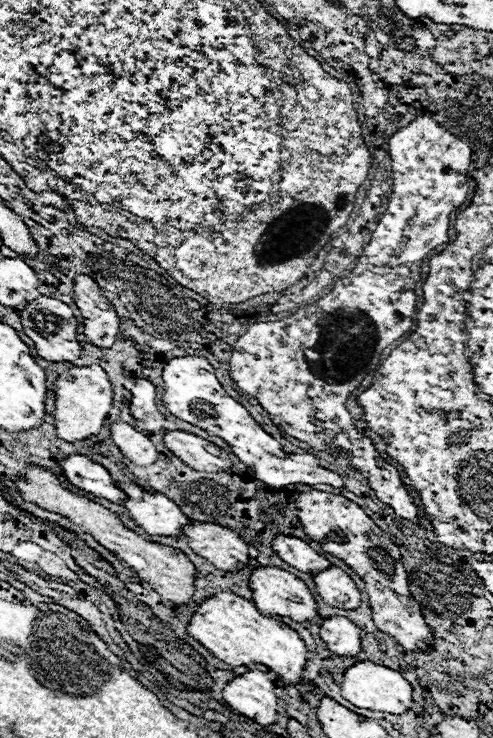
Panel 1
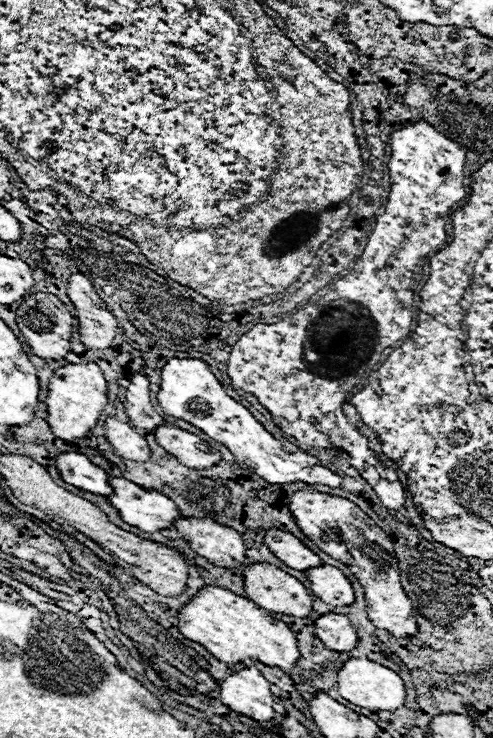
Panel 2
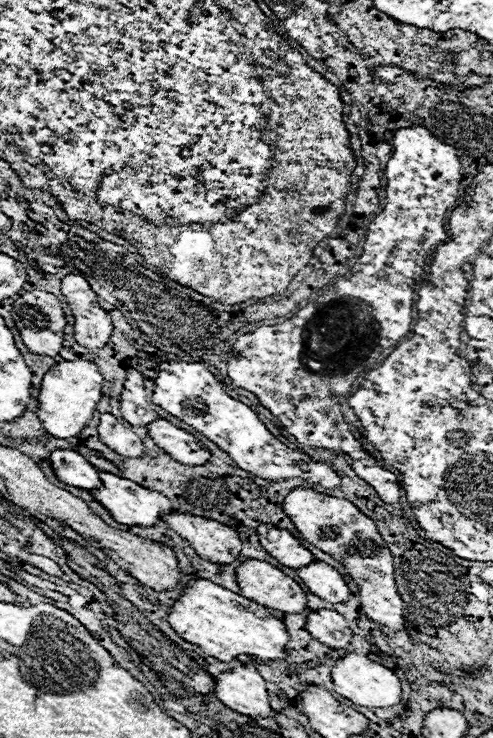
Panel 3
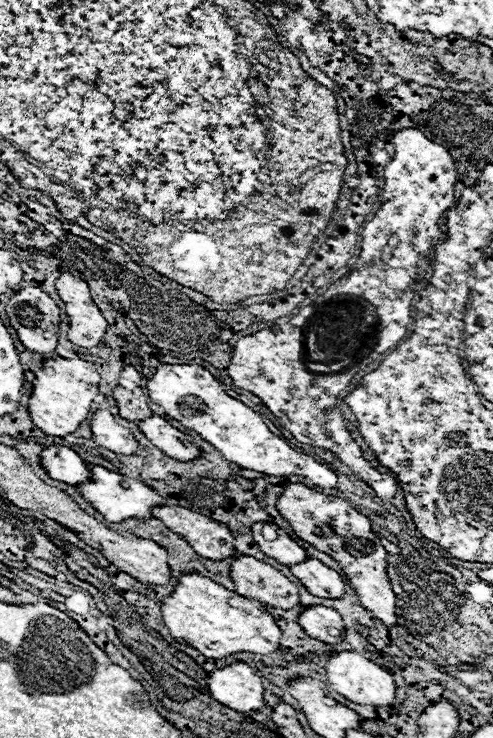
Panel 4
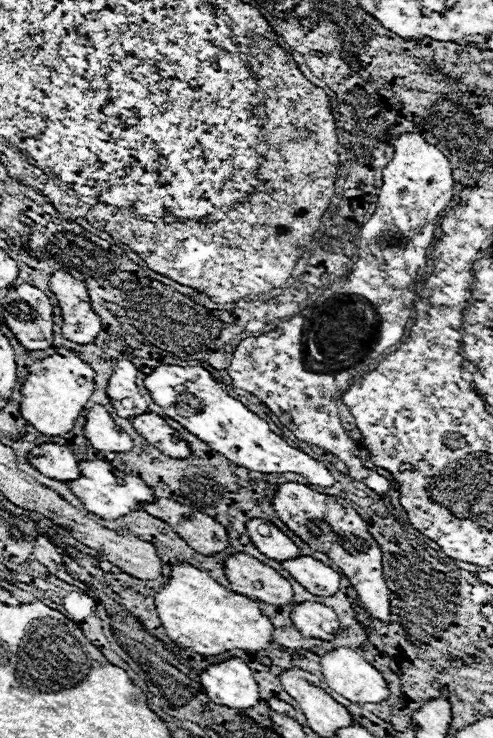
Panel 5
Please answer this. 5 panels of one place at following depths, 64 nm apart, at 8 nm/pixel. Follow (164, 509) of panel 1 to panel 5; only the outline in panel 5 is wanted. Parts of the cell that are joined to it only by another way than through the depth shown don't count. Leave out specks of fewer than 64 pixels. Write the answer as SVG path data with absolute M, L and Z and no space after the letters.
M82 460L80 462L80 470L82 470L82 478L70 480L68 488L84 502L84 506L92 514L98 514L104 520L118 520L118 518L134 512L134 510L140 510L140 504L156 500L152 490L140 478L122 474L120 470L116 470L108 462L102 462L102 460Z

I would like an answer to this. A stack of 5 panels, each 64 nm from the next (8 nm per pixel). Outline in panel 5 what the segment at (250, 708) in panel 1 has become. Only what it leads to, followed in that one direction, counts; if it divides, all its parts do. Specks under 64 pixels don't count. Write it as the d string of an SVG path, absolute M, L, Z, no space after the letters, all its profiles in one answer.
M240 658L210 664L200 674L200 684L204 686L206 696L220 706L246 710L262 700L252 670Z

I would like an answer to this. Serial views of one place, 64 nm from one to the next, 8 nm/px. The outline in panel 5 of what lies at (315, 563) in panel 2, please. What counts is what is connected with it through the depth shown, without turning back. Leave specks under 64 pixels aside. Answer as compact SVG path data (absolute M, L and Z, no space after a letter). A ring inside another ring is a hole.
M256 518L256 520L248 520L246 528L248 528L248 536L256 544L256 548L260 552L264 552L264 556L268 556L272 560L278 560L278 562L292 560L292 558L300 556L300 548L282 530L278 530L274 524ZM260 524L268 524L270 526L270 536L268 538L258 534L258 526Z

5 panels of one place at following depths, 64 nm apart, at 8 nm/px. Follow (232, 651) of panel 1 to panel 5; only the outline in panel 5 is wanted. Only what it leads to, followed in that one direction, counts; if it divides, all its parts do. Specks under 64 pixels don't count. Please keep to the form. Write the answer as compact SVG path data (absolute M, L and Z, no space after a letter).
M188 564L172 568L170 582L156 594L156 610L168 638L202 656L220 656L234 648L260 652L268 650L274 640L274 626L260 612L256 600L228 592L206 572Z

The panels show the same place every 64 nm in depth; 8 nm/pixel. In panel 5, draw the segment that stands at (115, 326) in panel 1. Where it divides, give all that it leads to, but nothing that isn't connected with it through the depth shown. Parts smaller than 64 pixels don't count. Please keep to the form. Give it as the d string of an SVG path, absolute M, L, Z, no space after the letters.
M60 270L54 272L50 288L64 312L62 336L74 344L92 344L102 330L102 320L90 306L86 284Z

